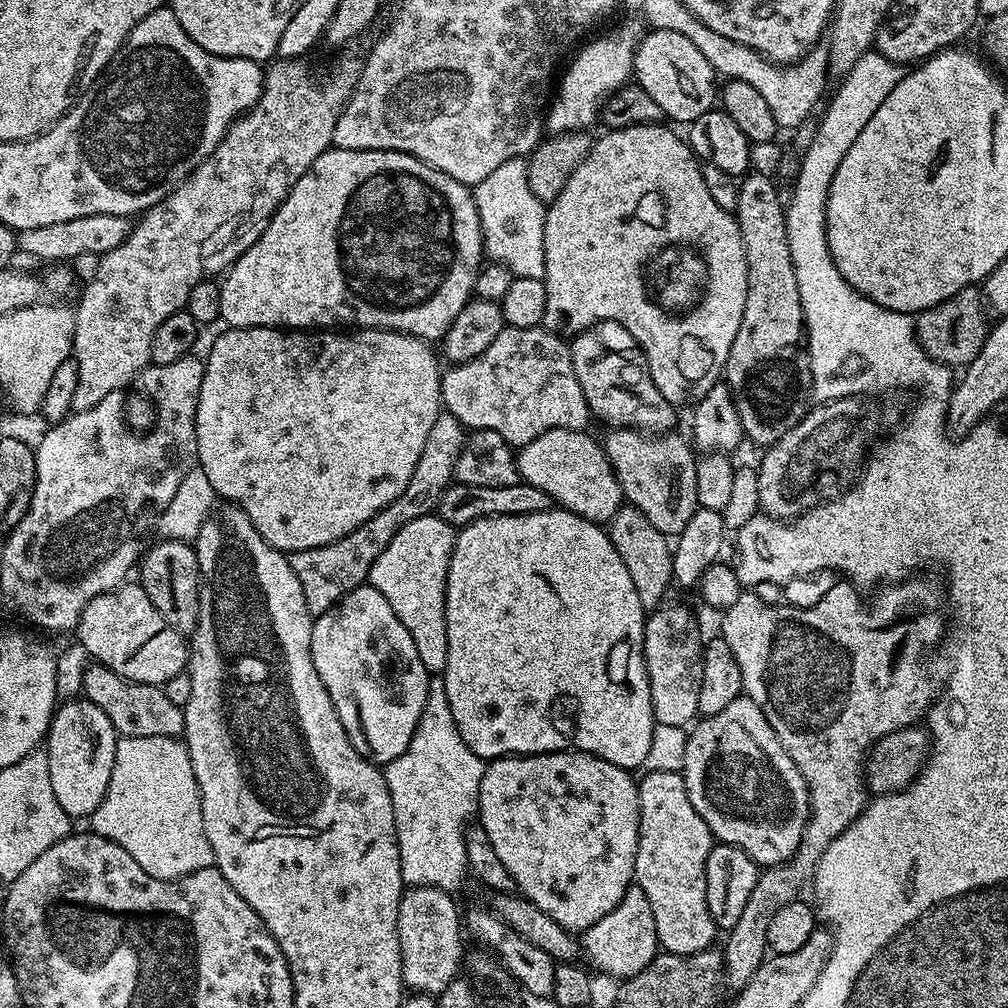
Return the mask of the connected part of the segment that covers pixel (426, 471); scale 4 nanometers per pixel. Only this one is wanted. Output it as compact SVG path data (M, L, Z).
M447 410L441 411L434 426L430 426L426 446L422 446L422 454L418 454L418 462L414 466L414 474L410 474L410 482L406 482L406 490L402 490L402 494L398 494L394 502L390 502L381 512L374 514L374 518L362 522L358 530L350 530L346 538L338 538L338 542L287 553L290 570L294 570L294 574L298 574L298 582L302 582L302 594L313 618L330 610L347 592L353 592L367 581L378 554L382 554L382 550L390 546L390 538L394 538L394 534L398 534L398 530L402 530L406 522L433 515L444 489L453 483L458 454L465 439L464 425Z

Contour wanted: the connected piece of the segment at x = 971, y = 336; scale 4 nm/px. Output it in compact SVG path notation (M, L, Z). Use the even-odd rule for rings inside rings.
M979 287L963 288L938 306L930 306L915 317L916 341L932 360L949 366L966 366L982 350L990 327L989 309Z

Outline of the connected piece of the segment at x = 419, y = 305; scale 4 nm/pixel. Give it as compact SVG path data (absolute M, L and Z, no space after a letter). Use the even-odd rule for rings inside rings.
M335 146L323 152L318 159L298 178L276 213L272 215L264 233L227 269L226 275L219 281L222 294L220 320L228 328L278 328L281 330L332 330L337 326L351 326L353 329L381 328L387 332L401 332L407 336L416 336L419 340L439 341L446 330L458 318L458 310L473 299L476 286L476 273L485 259L484 239L480 229L480 219L476 203L469 185L442 174L442 170L432 168L426 162L411 156L409 152L355 152ZM356 208L356 252L343 252L340 249L340 227L344 224L344 215Z

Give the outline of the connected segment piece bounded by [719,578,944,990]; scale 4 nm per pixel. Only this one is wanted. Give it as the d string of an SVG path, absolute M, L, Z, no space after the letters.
M909 578L906 580L902 580L899 582L892 582L889 583L887 586L881 587L879 590L881 592L873 591L871 595L872 597L869 598L869 600L863 600L862 597L859 596L861 593L857 591L855 587L851 583L848 582L840 582L844 584L836 584L833 586L832 589L829 590L828 593L825 594L824 597L821 598L821 600L816 600L813 602L813 604L808 604L805 606L805 608L795 608L792 604L767 604L766 601L763 600L762 597L759 596L759 591L756 590L744 590L741 591L740 597L738 598L738 602L734 602L734 606L730 606L729 608L723 609L722 616L724 616L724 621L720 624L720 632L719 635L724 639L724 641L730 646L730 650L734 650L734 662L738 662L738 670L742 670L742 682L744 683L744 691L743 695L749 696L750 699L753 699L754 702L758 704L758 706L761 707L762 714L766 716L766 720L769 722L770 726L773 727L774 733L778 736L778 740L782 744L782 746L786 750L786 754L790 756L794 760L794 765L798 768L798 770L801 771L802 778L805 779L806 786L809 790L809 818L806 822L804 833L801 836L801 842L800 842L800 848L797 849L795 854L793 854L792 857L790 857L788 860L786 860L784 863L780 863L778 865L774 865L772 867L765 867L763 871L760 873L760 877L758 878L758 882L754 882L754 890L750 894L749 900L746 902L746 907L742 910L742 915L738 918L738 922L734 922L734 926L730 929L727 929L726 936L728 936L728 941L725 942L724 948L722 947L722 955L724 957L724 970L722 973L723 979L726 981L726 984L729 984L730 987L732 987L732 990L739 990L741 988L744 988L746 986L746 982L750 982L750 978L753 974L756 973L758 969L760 969L760 965L764 963L766 959L766 949L768 948L768 930L770 928L770 918L774 918L774 914L778 914L778 910L782 906L786 906L791 902L791 900L797 899L801 895L800 892L803 890L805 891L806 885L811 881L812 877L816 875L816 867L818 866L818 862L822 858L822 854L826 850L826 846L830 846L830 842L834 842L834 838L838 838L838 834L842 834L842 830L846 830L849 828L851 824L854 823L856 819L860 816L860 811L864 809L864 805L868 803L870 799L870 792L869 789L866 787L866 757L869 752L871 752L873 746L875 746L878 741L882 739L883 736L886 734L890 734L891 732L897 732L900 728L910 728L913 727L917 723L916 720L925 715L927 713L930 705L933 703L934 695L932 696L932 684L930 681L928 681L928 672L926 669L924 669L924 651L927 650L927 648L932 648L935 646L936 643L940 640L940 635L944 632L944 616L942 613L940 613L940 600L942 604L942 588L940 585L940 588L938 585L935 584L932 580L916 580L920 578Z

